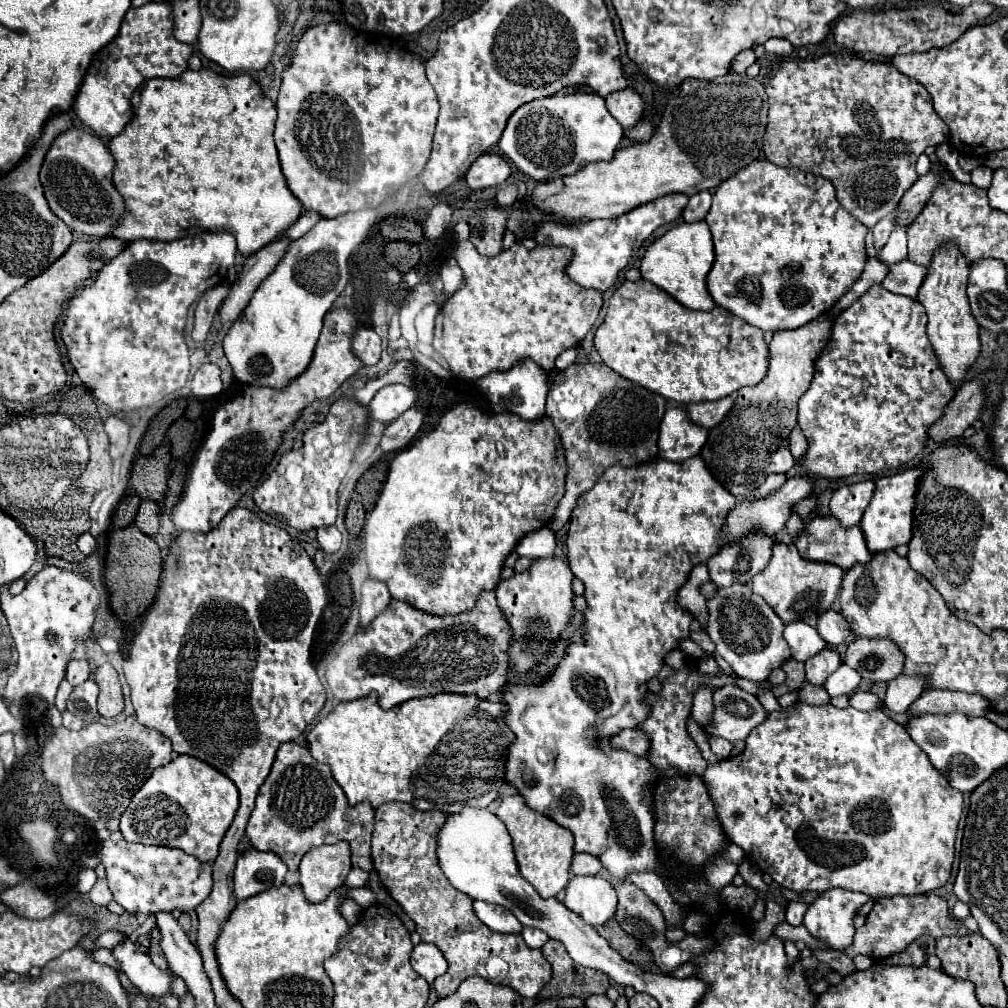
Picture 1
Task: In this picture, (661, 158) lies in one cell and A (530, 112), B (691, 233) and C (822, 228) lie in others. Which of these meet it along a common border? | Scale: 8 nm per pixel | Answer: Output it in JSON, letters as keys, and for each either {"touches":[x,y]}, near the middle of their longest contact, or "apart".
{"A":{"touches":[580,168]},"B":"apart","C":{"touches":[737,172]}}

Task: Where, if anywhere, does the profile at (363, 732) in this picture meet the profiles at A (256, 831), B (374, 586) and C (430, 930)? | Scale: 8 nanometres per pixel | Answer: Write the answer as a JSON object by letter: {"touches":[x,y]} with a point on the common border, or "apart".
{"A":{"touches":[337,782]},"B":"apart","C":{"touches":[412,806]}}

